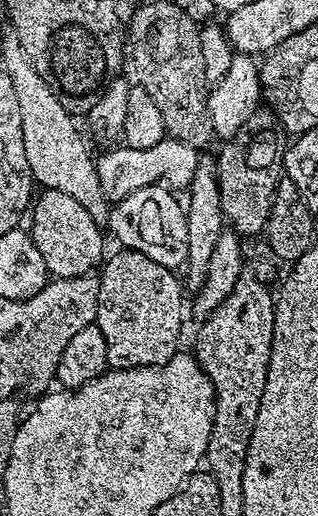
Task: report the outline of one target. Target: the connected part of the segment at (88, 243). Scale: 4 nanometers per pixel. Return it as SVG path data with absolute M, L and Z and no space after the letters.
M43 189L41 193L33 203L34 219L28 225L28 231L36 248L40 250L47 275L54 278L71 278L91 273L95 269L93 266L97 267L104 258L103 227L96 220L92 220L88 208L84 208L80 200L72 200L68 192Z

